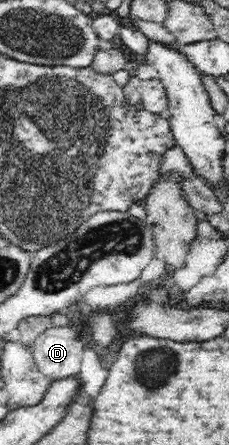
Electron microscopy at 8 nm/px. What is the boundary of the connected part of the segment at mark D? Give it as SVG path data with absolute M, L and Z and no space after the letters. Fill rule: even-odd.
M66 325L50 327L42 332L31 350L38 371L52 382L78 375L86 349L74 329Z

